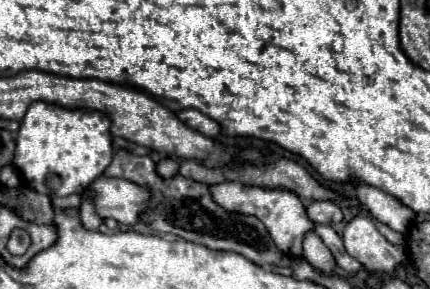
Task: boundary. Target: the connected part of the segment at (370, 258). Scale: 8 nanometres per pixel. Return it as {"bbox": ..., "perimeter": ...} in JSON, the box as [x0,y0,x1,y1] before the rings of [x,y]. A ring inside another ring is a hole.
{"bbox":[342,215,406,273],"perimeter":[[[356,215],[348,221],[342,231],[342,239],[346,253],[358,259],[368,271],[392,273],[406,259],[406,251],[386,241],[374,221],[366,215]]]}

